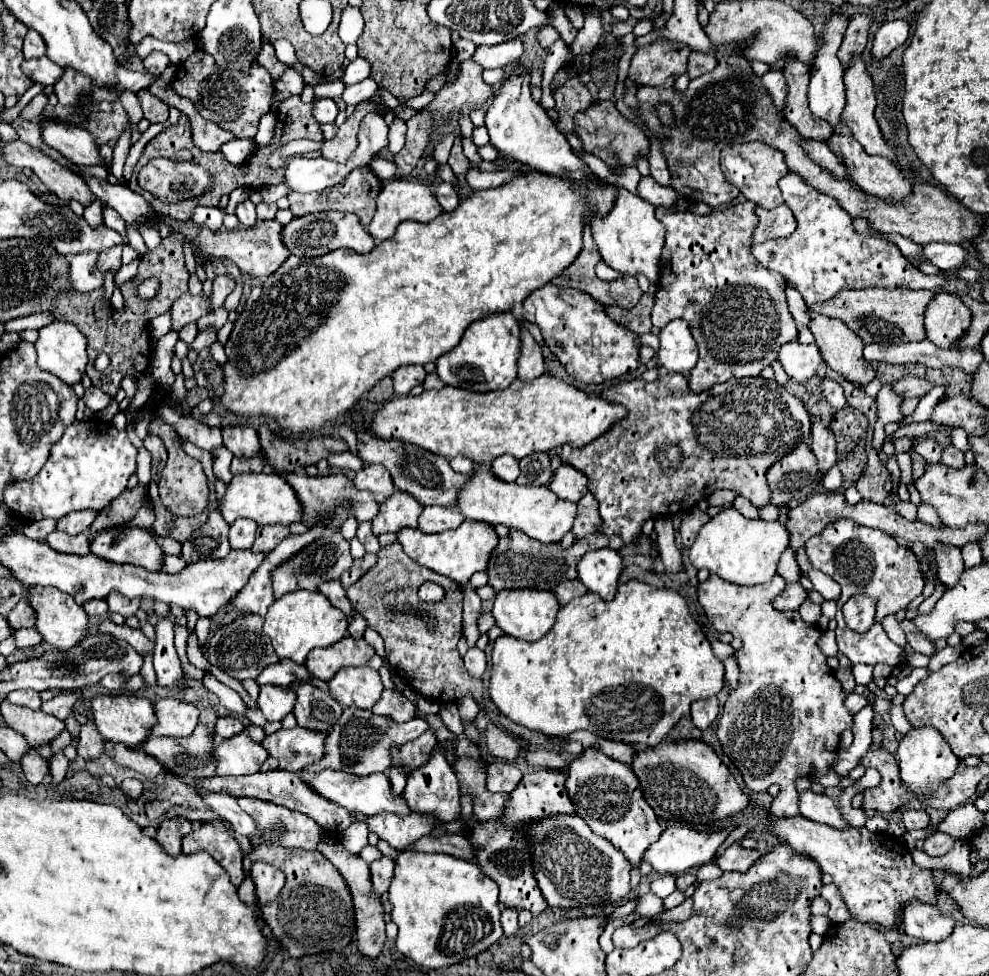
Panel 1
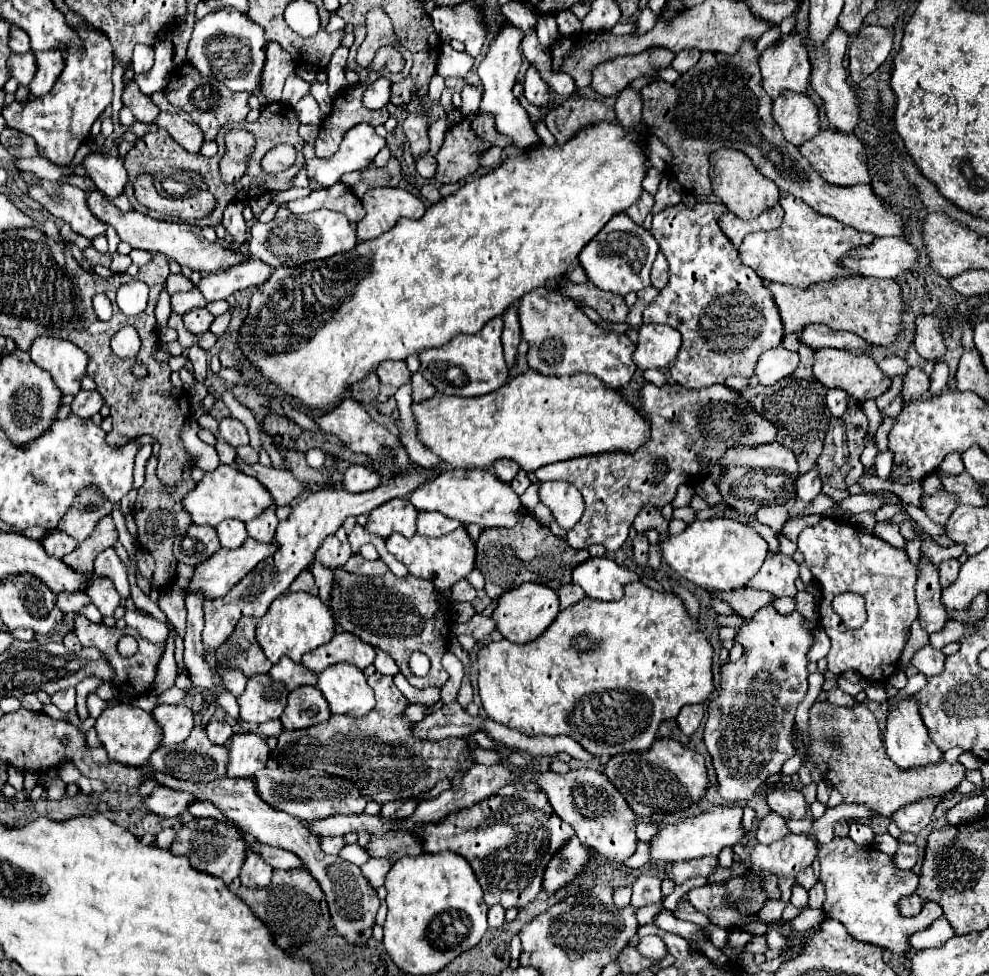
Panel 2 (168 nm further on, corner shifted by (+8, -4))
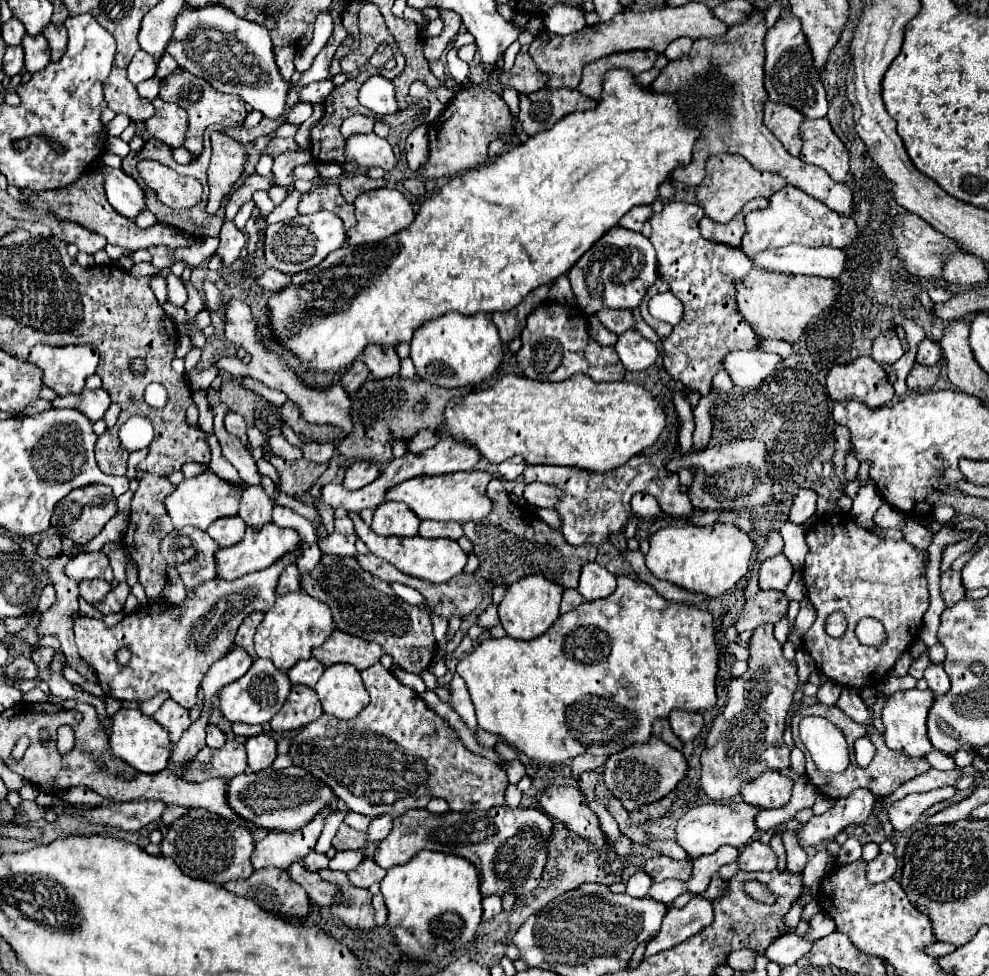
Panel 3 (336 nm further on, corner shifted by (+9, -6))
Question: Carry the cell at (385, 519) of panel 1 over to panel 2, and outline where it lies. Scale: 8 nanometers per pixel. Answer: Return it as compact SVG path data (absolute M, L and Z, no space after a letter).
M392 499L370 513L366 529L382 539L392 533L400 533L410 539L416 535L416 515L418 511L408 499Z

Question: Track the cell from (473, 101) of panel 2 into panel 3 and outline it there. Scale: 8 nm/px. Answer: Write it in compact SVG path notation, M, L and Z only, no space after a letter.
M449 49L449 53L445 55L445 63L447 63L449 77L453 77L459 83L459 87L465 89L469 83L469 65L457 57L455 49Z

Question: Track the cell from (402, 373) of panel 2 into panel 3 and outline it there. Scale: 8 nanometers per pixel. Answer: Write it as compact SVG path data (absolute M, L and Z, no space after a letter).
M369 347L363 361L375 379L391 379L399 373L399 357L393 347Z

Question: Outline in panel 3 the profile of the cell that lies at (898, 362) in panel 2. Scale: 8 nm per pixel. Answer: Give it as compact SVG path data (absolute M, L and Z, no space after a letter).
M889 331L887 335L879 335L873 343L873 359L879 363L879 365L893 365L899 357L903 355L903 347L901 347L901 341L899 337Z

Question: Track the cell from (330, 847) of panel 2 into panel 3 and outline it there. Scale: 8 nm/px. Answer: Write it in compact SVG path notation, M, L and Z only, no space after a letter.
M311 851L305 859L303 859L303 865L311 871L319 871L319 869L325 869L329 865L329 857L325 853L319 853L319 851Z

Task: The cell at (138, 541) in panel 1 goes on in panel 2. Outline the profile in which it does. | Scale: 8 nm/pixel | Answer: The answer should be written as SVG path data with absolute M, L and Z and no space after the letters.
M106 549L102 551L96 559L94 559L94 573L98 573L98 577L108 577L116 591L120 593L122 599L130 597L130 587L128 587L128 575L126 575L126 567L124 563L118 559L114 549Z

